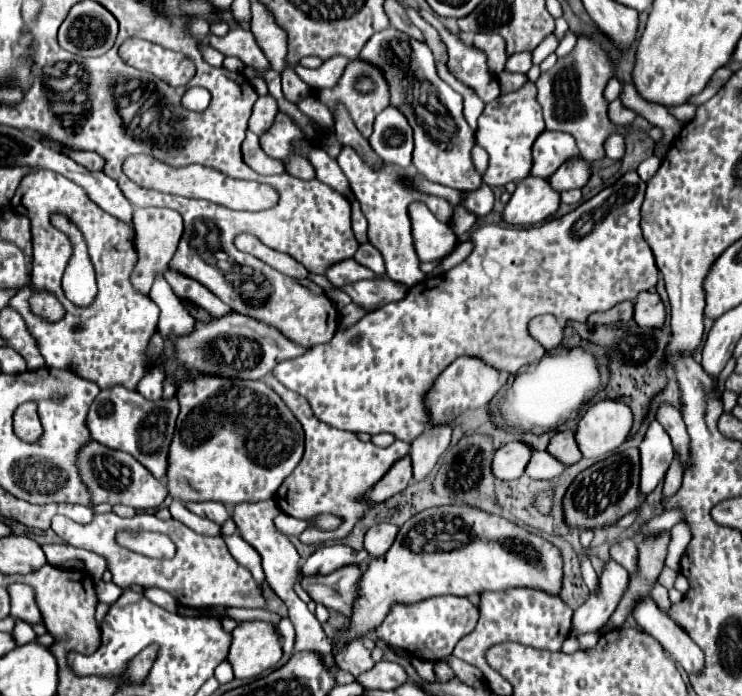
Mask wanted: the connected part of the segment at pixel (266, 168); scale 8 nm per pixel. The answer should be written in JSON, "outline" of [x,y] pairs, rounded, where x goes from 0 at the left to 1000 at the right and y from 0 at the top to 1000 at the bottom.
{"outline":[[[333,187],[333,198],[327,201],[327,230],[336,241],[341,241],[346,250],[369,251],[381,247],[381,239],[376,230],[363,227],[360,221],[354,221],[352,210],[349,210],[349,198]]]}

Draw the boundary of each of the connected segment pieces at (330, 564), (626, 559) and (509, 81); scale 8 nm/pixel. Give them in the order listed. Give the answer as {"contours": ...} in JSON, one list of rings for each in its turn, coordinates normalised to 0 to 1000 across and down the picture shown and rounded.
{"contours":[[[[465,782],[433,784],[427,787],[406,813],[406,828],[425,828],[425,825],[443,825],[457,813],[468,810],[489,810],[495,805],[495,790],[476,790]]],[[[850,773],[834,776],[823,784],[823,802],[842,813],[848,822],[856,822],[856,807],[858,807],[858,779]]],[[[678,102],[671,108],[677,134],[691,132],[698,129],[710,116],[710,109],[701,105],[686,105]]]]}

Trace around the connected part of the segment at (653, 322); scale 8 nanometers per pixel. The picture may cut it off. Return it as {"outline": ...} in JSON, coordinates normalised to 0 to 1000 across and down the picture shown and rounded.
{"outline":[[[861,422],[856,434],[856,463],[864,471],[891,474],[896,466],[899,448],[888,422]]]}

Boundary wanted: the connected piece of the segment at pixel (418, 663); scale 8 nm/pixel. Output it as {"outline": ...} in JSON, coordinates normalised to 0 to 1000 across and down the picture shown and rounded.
{"outline":[[[557,945],[554,954],[557,954],[557,960],[562,963],[562,968],[565,968],[570,977],[586,977],[584,951],[570,951],[570,948],[565,948],[565,945]]]}

